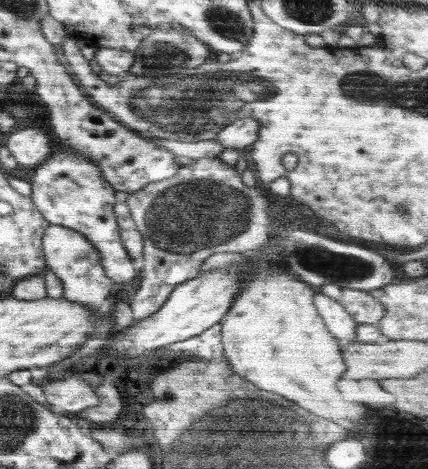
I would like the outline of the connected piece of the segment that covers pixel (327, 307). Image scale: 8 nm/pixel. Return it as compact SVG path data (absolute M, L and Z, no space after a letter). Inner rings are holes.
M315 293L313 301L332 336L338 340L346 340L348 343L357 342L356 326L358 323L346 312L342 304L322 293Z

